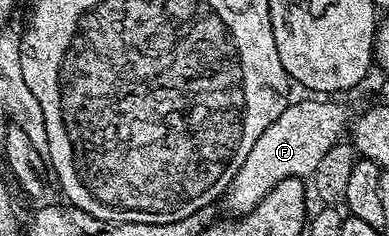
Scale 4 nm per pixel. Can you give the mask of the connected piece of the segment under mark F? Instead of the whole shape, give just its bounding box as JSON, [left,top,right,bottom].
[224,99,347,215]

